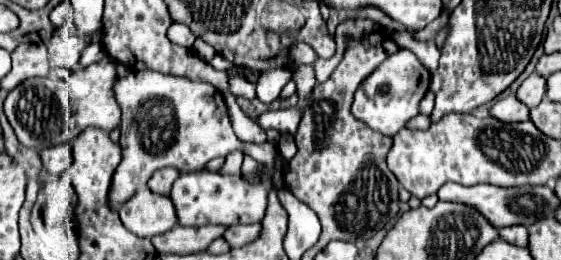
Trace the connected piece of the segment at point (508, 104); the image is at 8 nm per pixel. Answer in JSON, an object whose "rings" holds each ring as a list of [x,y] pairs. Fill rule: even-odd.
{"rings":[[[514,96],[498,100],[490,108],[490,114],[496,116],[496,120],[500,120],[500,122],[524,122],[524,120],[528,120],[528,108],[520,100],[516,100]]]}

